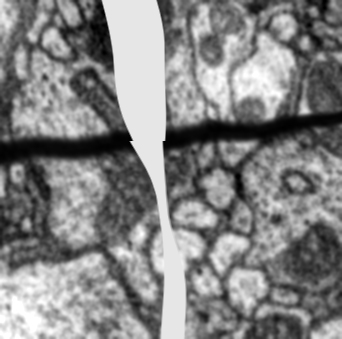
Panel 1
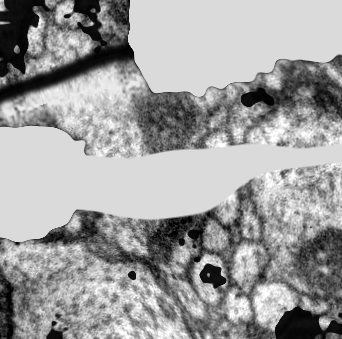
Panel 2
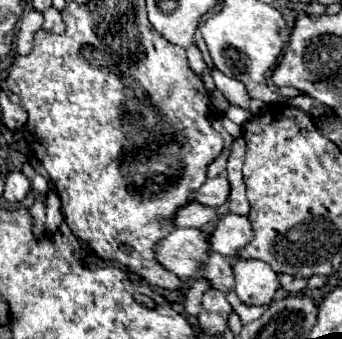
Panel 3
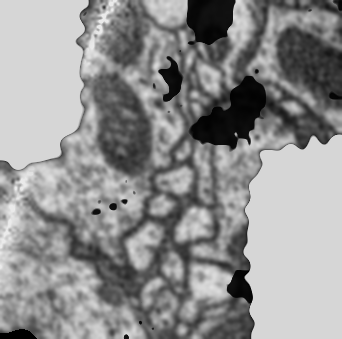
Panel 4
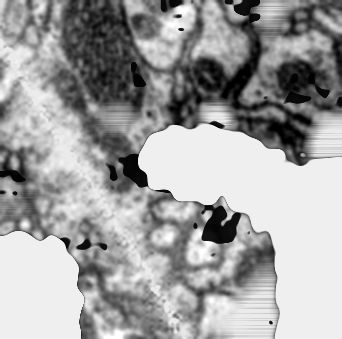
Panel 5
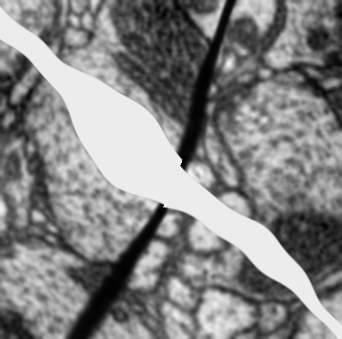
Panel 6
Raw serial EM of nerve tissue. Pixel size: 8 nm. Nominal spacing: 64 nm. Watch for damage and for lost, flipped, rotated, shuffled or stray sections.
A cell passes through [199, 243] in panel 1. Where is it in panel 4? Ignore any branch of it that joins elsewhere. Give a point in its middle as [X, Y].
[142, 246]

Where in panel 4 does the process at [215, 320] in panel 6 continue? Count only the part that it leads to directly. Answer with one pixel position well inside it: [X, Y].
[210, 285]

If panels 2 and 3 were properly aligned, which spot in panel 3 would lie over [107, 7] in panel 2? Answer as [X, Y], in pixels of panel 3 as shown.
[89, 17]

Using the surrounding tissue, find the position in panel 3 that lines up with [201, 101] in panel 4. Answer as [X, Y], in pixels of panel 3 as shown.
[229, 119]

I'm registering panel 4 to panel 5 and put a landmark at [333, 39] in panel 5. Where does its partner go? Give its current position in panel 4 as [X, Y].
[334, 18]

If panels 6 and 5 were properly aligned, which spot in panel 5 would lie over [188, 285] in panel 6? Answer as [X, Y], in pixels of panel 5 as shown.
[186, 292]

